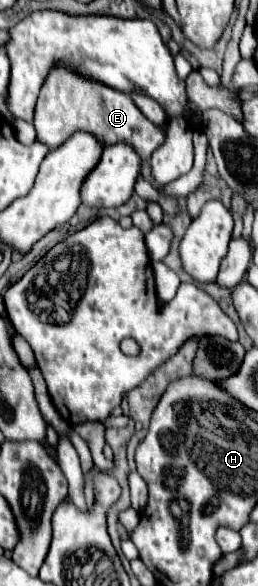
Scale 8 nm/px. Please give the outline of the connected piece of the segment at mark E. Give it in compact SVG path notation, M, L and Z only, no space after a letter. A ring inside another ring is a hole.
M56 65L52 69L40 91L38 105L34 111L34 127L36 139L50 149L60 147L76 131L86 131L94 135L102 143L102 147L110 147L116 143L126 143L134 147L134 151L142 155L144 161L148 161L152 151L164 141L162 129L150 123L138 111L130 95L114 91L94 81L86 81L64 65Z

